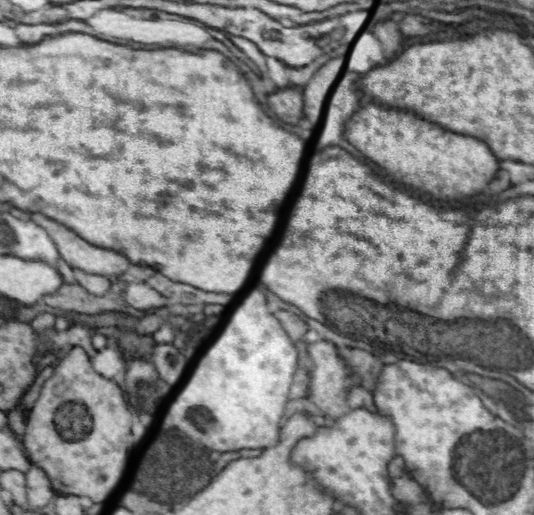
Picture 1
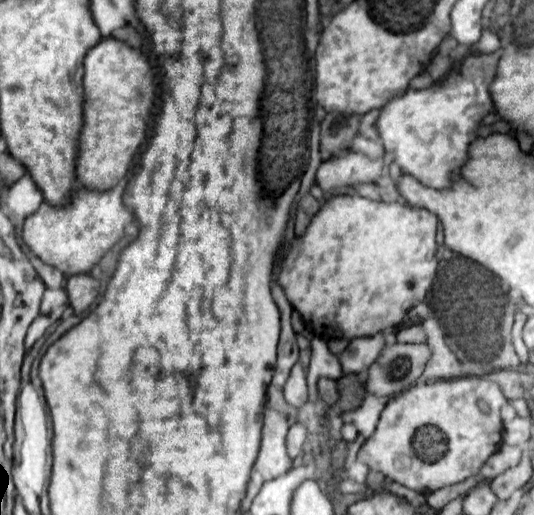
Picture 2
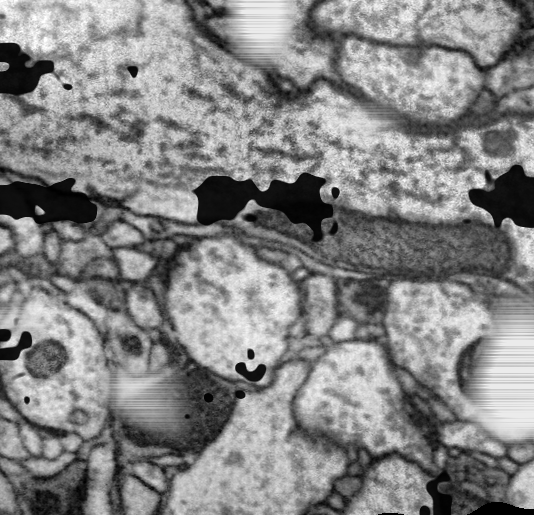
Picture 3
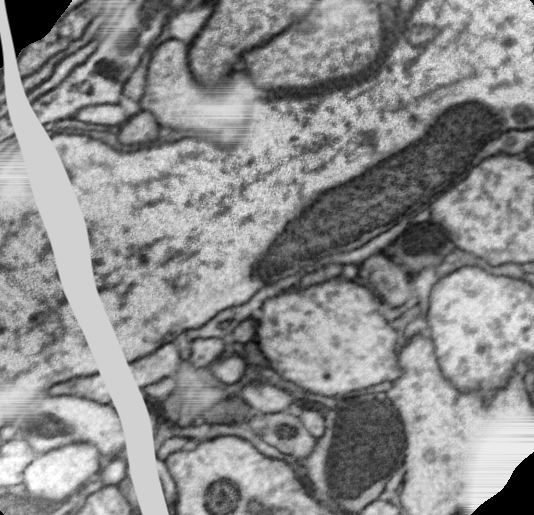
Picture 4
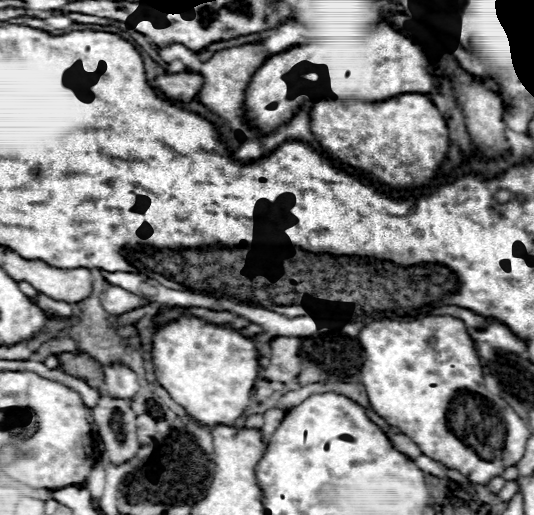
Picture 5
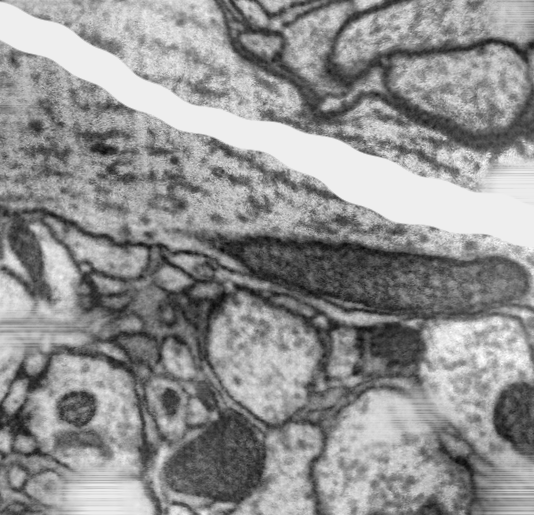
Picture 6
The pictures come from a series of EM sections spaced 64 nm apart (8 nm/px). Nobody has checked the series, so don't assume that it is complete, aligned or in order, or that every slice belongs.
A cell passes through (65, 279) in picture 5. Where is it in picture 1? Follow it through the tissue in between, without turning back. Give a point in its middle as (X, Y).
(95, 261)

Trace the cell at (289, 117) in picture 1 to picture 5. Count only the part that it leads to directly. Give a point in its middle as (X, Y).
(184, 86)

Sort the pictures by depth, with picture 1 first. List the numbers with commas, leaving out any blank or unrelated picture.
1, 2, 3, 4, 6, 5

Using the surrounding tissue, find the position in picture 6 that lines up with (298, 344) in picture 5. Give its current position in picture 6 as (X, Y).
(354, 340)

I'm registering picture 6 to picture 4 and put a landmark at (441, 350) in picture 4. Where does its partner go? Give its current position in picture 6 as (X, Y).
(334, 444)

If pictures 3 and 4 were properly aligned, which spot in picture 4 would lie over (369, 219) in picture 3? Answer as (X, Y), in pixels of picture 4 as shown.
(367, 178)

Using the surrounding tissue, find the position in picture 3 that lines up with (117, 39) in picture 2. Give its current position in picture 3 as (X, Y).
(479, 85)

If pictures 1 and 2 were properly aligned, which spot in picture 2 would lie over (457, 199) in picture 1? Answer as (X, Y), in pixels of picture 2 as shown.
(148, 74)

